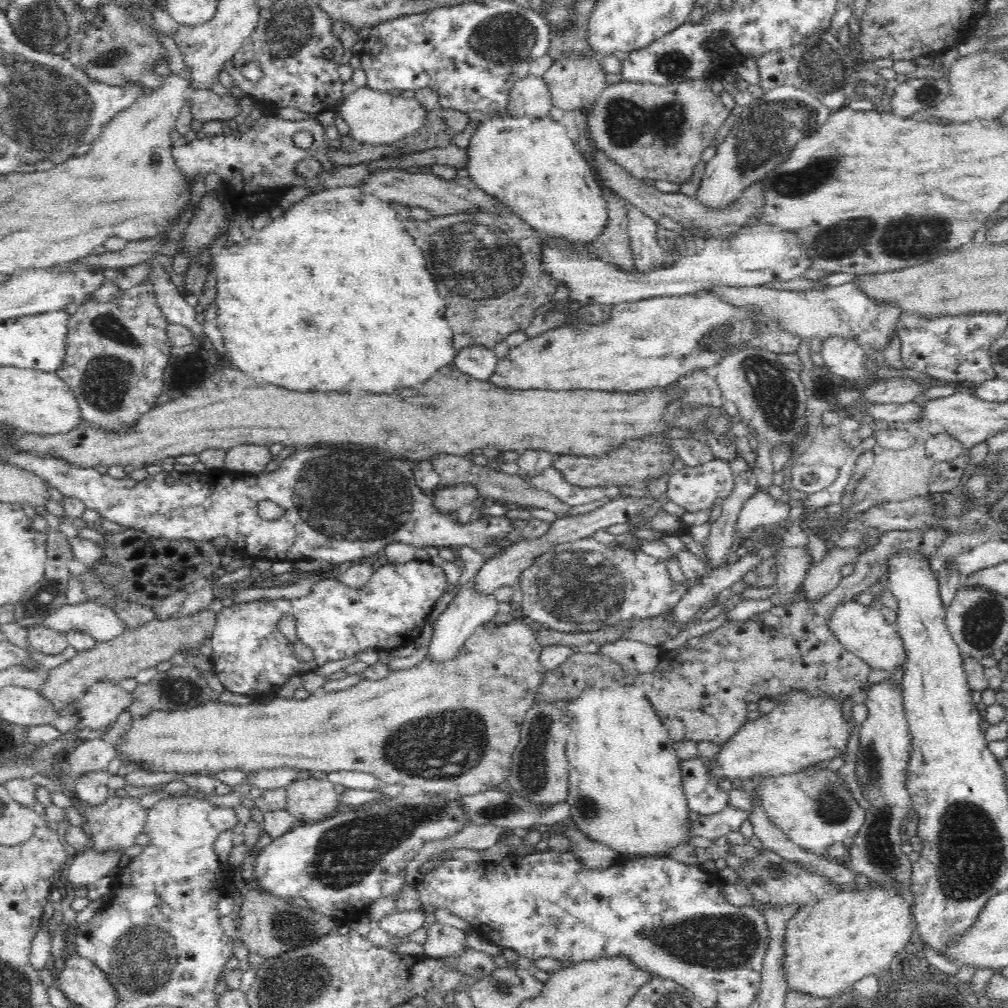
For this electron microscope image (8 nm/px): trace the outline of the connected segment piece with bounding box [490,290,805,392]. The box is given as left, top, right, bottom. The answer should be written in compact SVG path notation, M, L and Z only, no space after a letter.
M711 290L700 291L694 294L688 294L679 297L656 297L648 300L639 300L636 302L623 302L614 305L613 320L606 325L600 326L586 326L586 328L580 328L580 330L573 330L569 326L562 325L558 328L548 330L544 334L540 334L538 338L534 340L526 340L518 347L510 349L510 352L506 358L498 362L498 366L494 372L494 376L490 378L490 382L501 386L505 389L514 390L552 390L552 391L565 391L565 390L595 390L595 391L624 391L624 392L638 392L649 388L662 388L670 386L670 384L676 384L682 380L682 378L693 377L694 374L702 372L712 372L715 367L724 362L728 356L732 356L736 352L742 352L742 350L767 350L774 354L780 353L796 353L798 346L802 346L804 342L804 335L796 333L796 331L790 331L786 329L786 326L780 323L780 319L774 314L768 314L762 307L756 305L738 305L732 301L728 301L724 295Z

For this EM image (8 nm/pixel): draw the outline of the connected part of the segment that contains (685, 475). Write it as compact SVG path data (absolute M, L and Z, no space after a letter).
M716 462L685 466L673 473L667 482L666 495L668 500L694 512L710 508L716 498L725 499L732 487L730 465Z

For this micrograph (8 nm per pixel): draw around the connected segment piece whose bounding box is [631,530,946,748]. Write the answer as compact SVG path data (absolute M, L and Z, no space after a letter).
M888 530L882 536L882 542L874 550L868 550L858 558L853 573L844 577L828 594L814 600L801 598L788 604L774 604L770 610L754 614L754 617L744 622L724 624L714 632L700 638L692 638L683 647L664 651L664 656L657 668L638 675L631 684L641 690L643 697L647 698L660 722L668 731L670 742L690 740L697 744L700 740L708 740L720 748L729 745L729 742L738 734L738 730L747 723L746 706L750 702L774 698L780 692L790 690L790 687L807 688L813 694L830 691L842 700L847 697L858 698L866 688L872 669L841 644L831 626L833 617L838 609L854 601L858 594L867 592L872 584L884 579L887 558L891 554L910 547L929 555L934 554L944 538L946 534L941 530L932 530L932 532Z

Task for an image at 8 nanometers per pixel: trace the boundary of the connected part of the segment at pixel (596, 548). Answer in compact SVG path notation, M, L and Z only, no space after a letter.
M592 538L562 544L552 548L529 568L519 579L523 599L519 606L521 616L529 617L544 626L562 633L593 632L618 621L632 618L648 618L672 611L687 591L686 585L678 585L668 574L666 562L643 551L630 552L619 546L617 550L608 548Z

